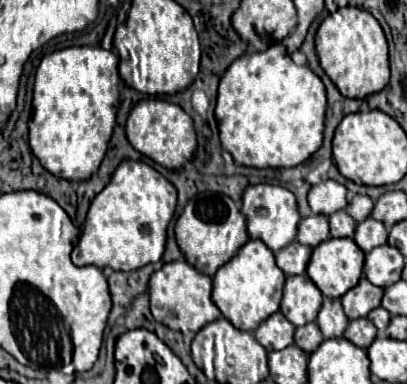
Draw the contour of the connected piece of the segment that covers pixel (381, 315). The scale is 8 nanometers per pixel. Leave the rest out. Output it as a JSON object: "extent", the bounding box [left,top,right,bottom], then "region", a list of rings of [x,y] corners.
{"extent":[369,307,391,335],"region":[[[377,307],[377,309],[373,309],[371,313],[369,313],[369,321],[373,321],[373,325],[379,329],[379,333],[383,335],[383,331],[387,329],[387,325],[389,325],[389,321],[391,321],[391,315],[389,315],[389,311],[385,311],[383,307]]]}

